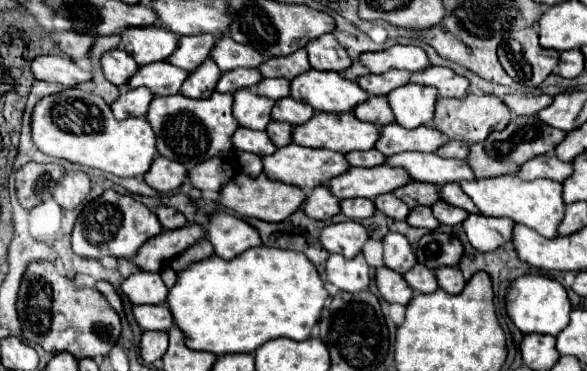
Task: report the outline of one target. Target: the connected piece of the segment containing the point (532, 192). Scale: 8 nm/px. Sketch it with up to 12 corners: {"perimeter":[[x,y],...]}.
{"perimeter":[[516,176],[464,180],[484,216],[554,238],[562,184]]}

